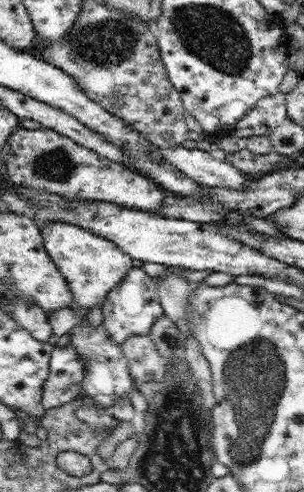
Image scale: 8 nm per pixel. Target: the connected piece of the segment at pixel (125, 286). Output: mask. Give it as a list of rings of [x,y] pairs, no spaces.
[[[133,267],[127,271],[127,275],[117,283],[114,290],[103,303],[103,316],[105,317],[102,326],[117,345],[125,343],[131,335],[147,335],[158,318],[164,316],[159,292],[155,279],[147,275],[142,267]]]

